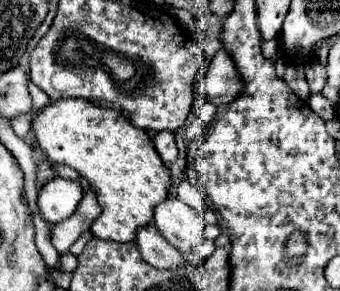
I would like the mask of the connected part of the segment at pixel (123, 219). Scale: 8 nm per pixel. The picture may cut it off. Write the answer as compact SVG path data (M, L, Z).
M60 99L36 113L32 131L36 143L52 163L60 163L76 169L98 191L98 203L104 211L90 227L90 231L96 237L112 239L112 241L134 241L138 229L152 223L156 205L168 199L172 187L170 169L160 159L158 151L152 149L152 139L148 137L148 133L134 127L130 121L126 121L126 117L120 111L92 105L90 101L84 99Z

